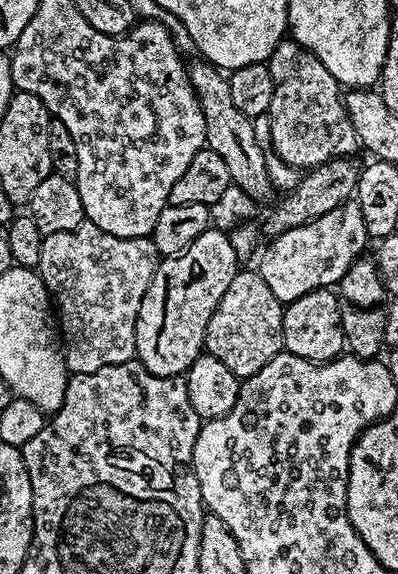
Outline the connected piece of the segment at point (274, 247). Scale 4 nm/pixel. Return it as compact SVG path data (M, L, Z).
M349 200L326 212L326 216L318 216L318 220L273 237L260 258L258 272L262 280L266 280L270 292L274 292L282 304L287 304L298 300L298 296L306 296L306 292L335 287L350 264L365 253L364 245L369 242L360 207Z

